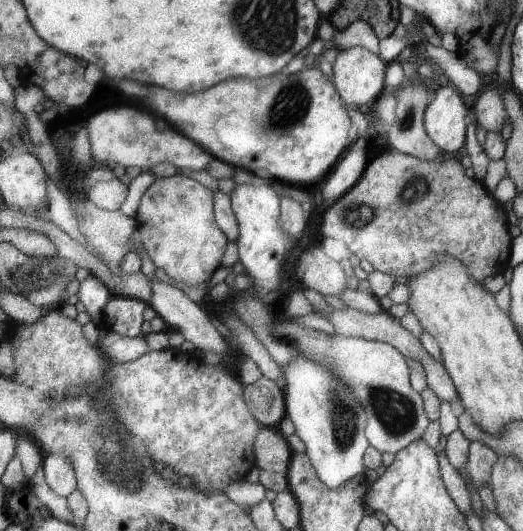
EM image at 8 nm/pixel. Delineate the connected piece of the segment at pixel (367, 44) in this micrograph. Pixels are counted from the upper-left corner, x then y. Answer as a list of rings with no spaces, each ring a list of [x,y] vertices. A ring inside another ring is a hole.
[[[357,20],[344,31],[337,31],[332,38],[335,48],[339,51],[351,47],[362,46],[376,55],[379,52],[380,38],[375,34],[373,27],[366,20]]]

